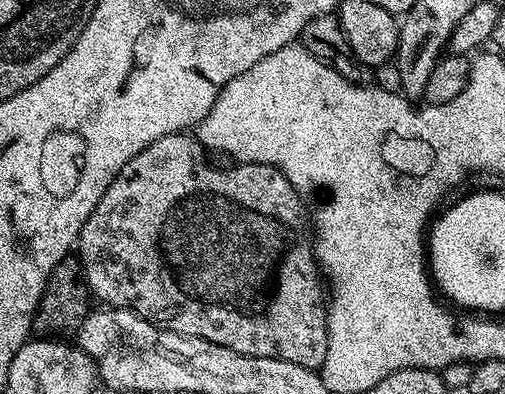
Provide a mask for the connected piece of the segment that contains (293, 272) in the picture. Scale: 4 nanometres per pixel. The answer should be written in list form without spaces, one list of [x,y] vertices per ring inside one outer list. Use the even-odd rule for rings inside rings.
[[[188,131],[176,132],[151,142],[151,146],[147,146],[147,150],[139,150],[139,154],[135,154],[135,158],[131,158],[127,162],[127,166],[123,166],[123,170],[119,170],[119,174],[111,182],[111,186],[107,186],[107,194],[103,194],[103,198],[99,198],[99,206],[95,206],[95,210],[91,210],[91,218],[87,218],[87,222],[83,222],[83,230],[80,236],[78,236],[75,245],[75,252],[80,259],[81,269],[85,275],[85,281],[90,293],[96,299],[98,296],[102,305],[128,308],[136,316],[142,316],[144,320],[156,324],[158,328],[165,328],[167,331],[174,332],[180,336],[203,338],[207,342],[215,342],[219,346],[227,346],[227,350],[235,350],[239,354],[251,354],[255,358],[279,358],[287,362],[295,362],[304,368],[320,369],[323,358],[327,356],[327,288],[323,283],[323,273],[317,263],[317,254],[313,251],[311,224],[307,219],[306,205],[303,203],[301,196],[291,186],[291,182],[287,182],[287,178],[282,174],[280,168],[270,164],[243,164],[240,162],[234,163],[232,165],[234,168],[216,168],[215,165],[209,164],[208,158],[205,156],[208,156],[207,149],[197,141],[196,135],[190,134]]]

